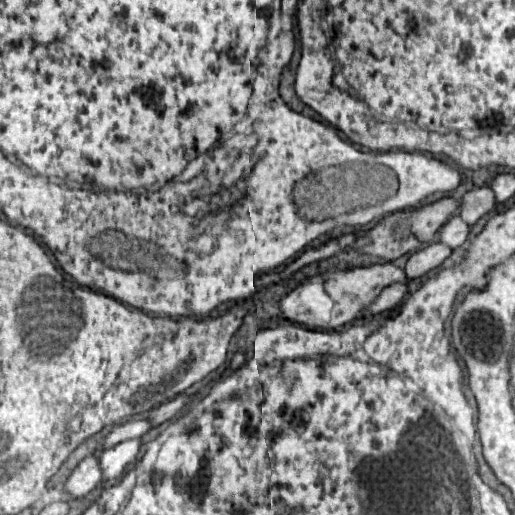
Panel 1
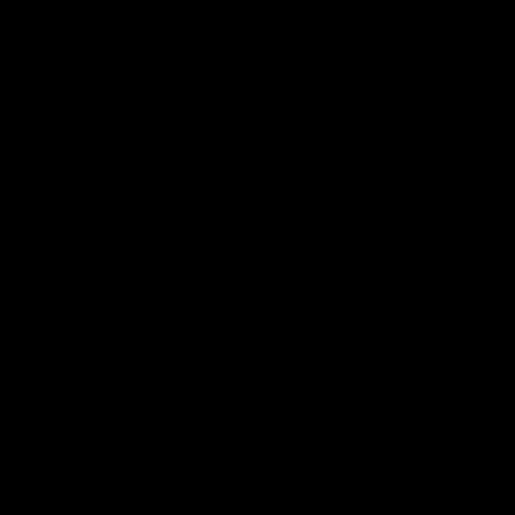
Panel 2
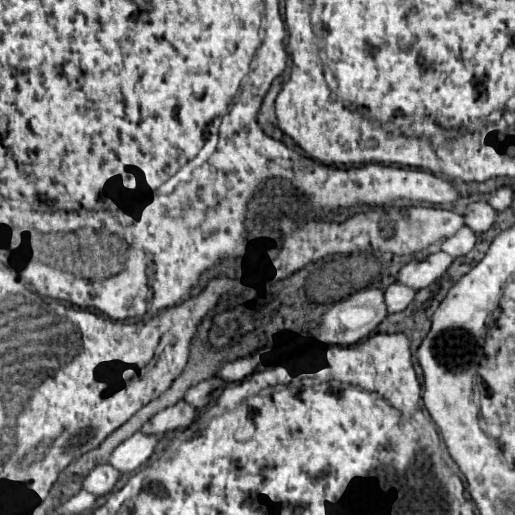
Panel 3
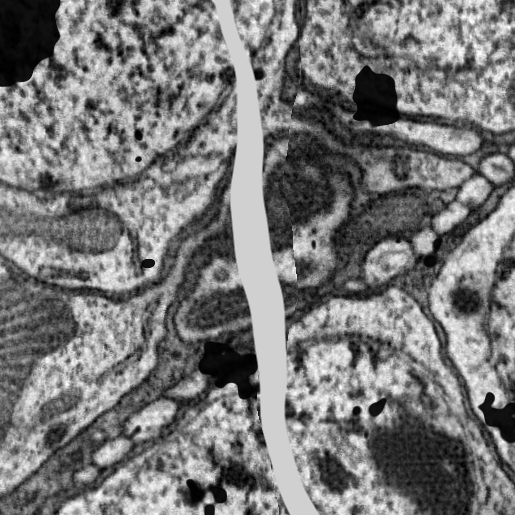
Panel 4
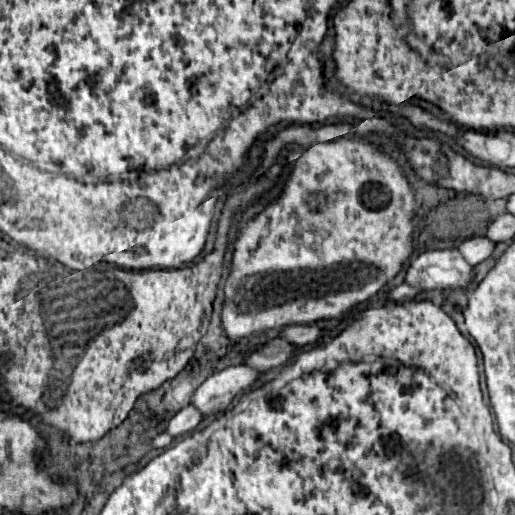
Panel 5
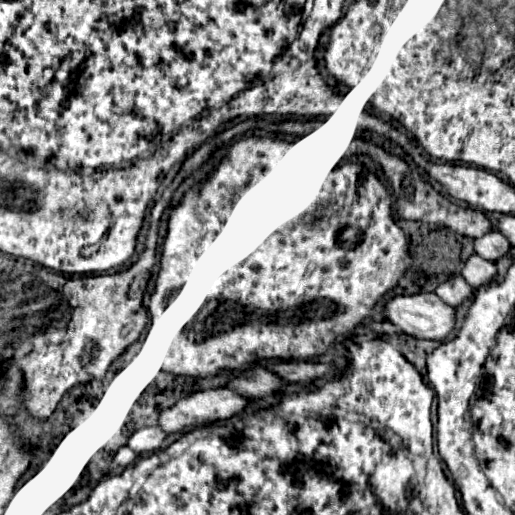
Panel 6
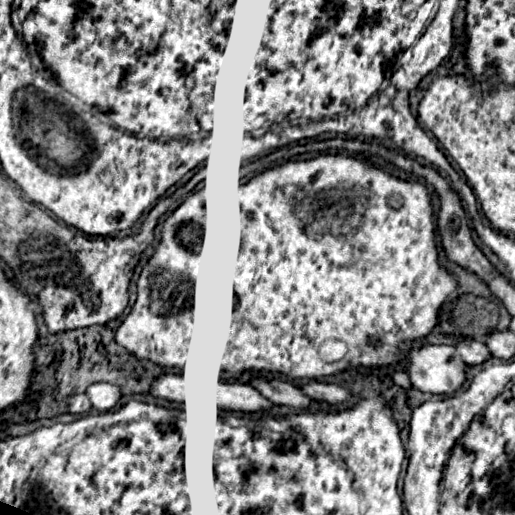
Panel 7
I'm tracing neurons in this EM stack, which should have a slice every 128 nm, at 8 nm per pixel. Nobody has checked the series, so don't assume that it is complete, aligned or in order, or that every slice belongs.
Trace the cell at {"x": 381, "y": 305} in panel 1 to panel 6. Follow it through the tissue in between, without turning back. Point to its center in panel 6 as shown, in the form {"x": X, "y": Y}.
{"x": 458, "y": 289}

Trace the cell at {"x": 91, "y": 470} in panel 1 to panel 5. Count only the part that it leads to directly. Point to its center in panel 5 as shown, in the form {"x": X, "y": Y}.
{"x": 188, "y": 420}

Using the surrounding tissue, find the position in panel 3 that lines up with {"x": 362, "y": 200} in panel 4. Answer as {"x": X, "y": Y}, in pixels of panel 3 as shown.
{"x": 344, "y": 250}

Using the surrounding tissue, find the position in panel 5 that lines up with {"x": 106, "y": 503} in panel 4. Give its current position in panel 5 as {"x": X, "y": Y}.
{"x": 158, "y": 479}

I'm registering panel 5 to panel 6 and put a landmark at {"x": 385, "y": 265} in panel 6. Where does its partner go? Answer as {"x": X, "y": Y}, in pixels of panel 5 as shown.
{"x": 420, "y": 224}

